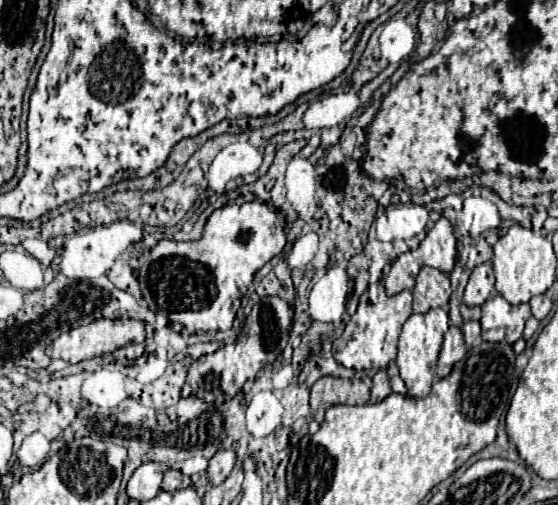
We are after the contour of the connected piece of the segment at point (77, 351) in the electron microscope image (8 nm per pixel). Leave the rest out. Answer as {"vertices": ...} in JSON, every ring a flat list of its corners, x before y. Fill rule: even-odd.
{"vertices":[[95,320,87,326,81,326,81,328,75,328,63,336,59,336,47,350,47,354,51,358,59,358,59,360,65,360,69,364,77,364,81,360,89,360,89,358,95,358,95,356,103,356,107,352,113,352,117,348,123,348,131,342,143,342,145,340,145,324,141,320]]}

